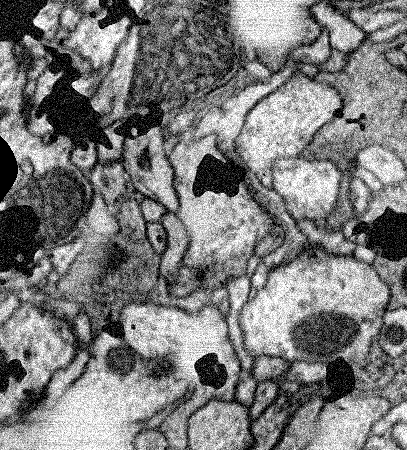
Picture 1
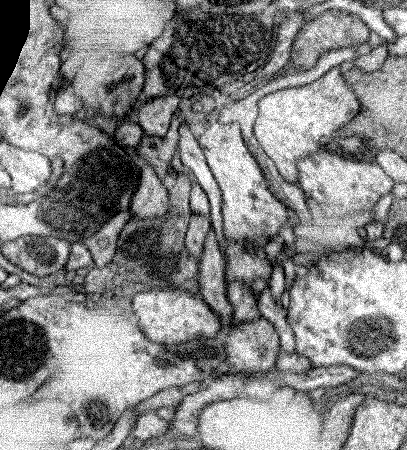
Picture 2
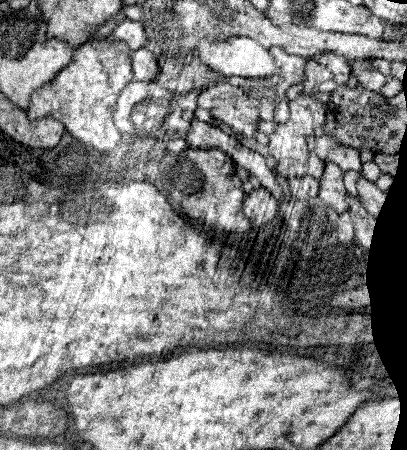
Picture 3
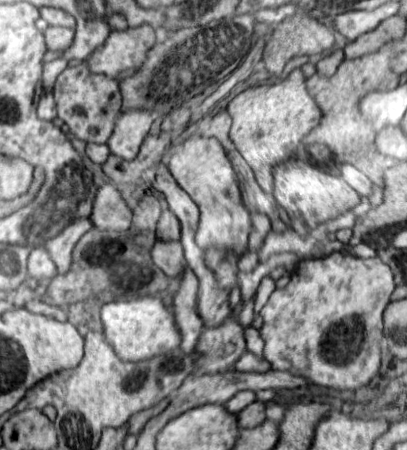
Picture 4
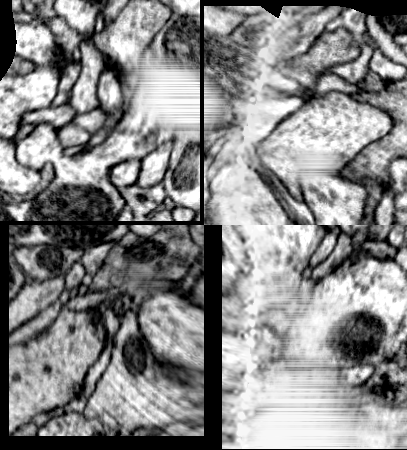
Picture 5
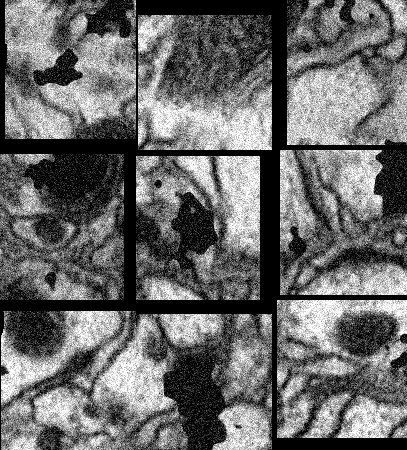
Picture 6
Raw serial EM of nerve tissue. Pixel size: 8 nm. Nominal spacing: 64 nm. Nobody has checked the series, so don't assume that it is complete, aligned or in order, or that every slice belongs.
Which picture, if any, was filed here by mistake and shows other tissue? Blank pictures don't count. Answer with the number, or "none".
3

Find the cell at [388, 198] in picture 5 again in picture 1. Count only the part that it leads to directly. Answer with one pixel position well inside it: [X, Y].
[361, 194]

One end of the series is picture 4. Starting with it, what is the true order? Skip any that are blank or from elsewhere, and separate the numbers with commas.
4, 2, 6, 1, 5

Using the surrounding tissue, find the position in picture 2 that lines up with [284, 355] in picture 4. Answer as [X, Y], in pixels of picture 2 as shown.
[318, 350]

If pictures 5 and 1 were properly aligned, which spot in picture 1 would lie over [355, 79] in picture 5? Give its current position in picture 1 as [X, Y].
[313, 57]

